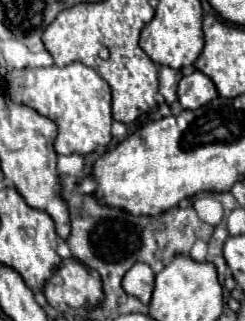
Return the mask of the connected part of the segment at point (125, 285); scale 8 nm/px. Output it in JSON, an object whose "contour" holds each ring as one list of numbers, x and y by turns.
{"contour":[[136,263,122,279,122,289,140,299,144,305,150,303,152,299,152,289,154,289,154,271,146,263]]}

